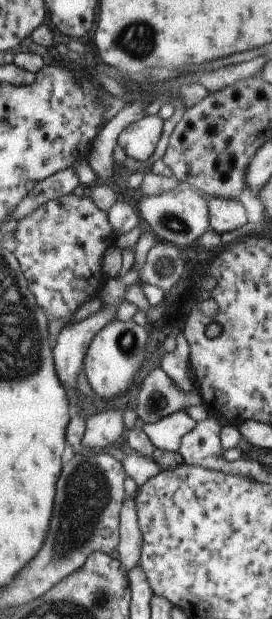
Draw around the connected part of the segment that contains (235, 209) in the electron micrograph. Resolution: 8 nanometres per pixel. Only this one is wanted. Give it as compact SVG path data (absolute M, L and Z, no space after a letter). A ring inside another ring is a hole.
M204 196L207 200L207 222L210 230L221 234L246 224L242 204L234 199Z

